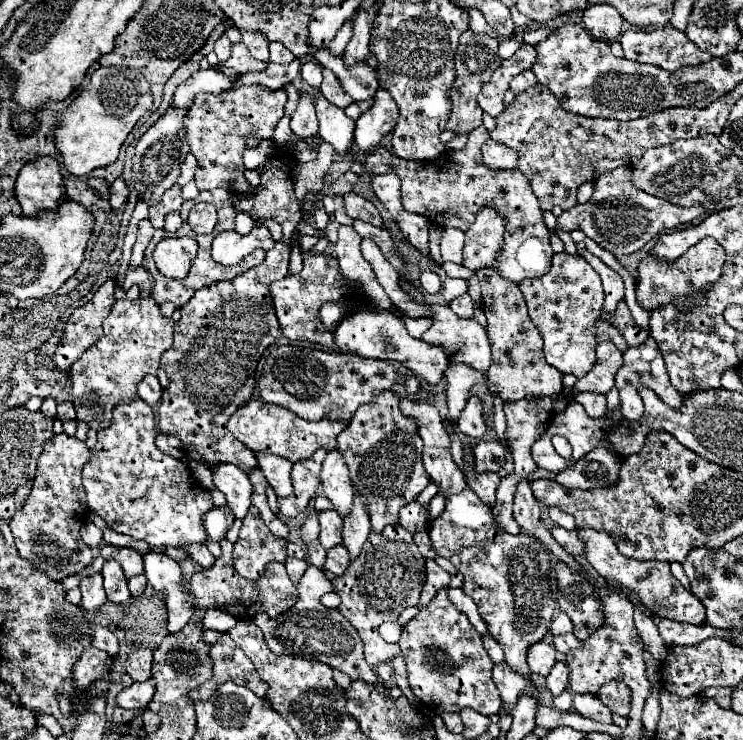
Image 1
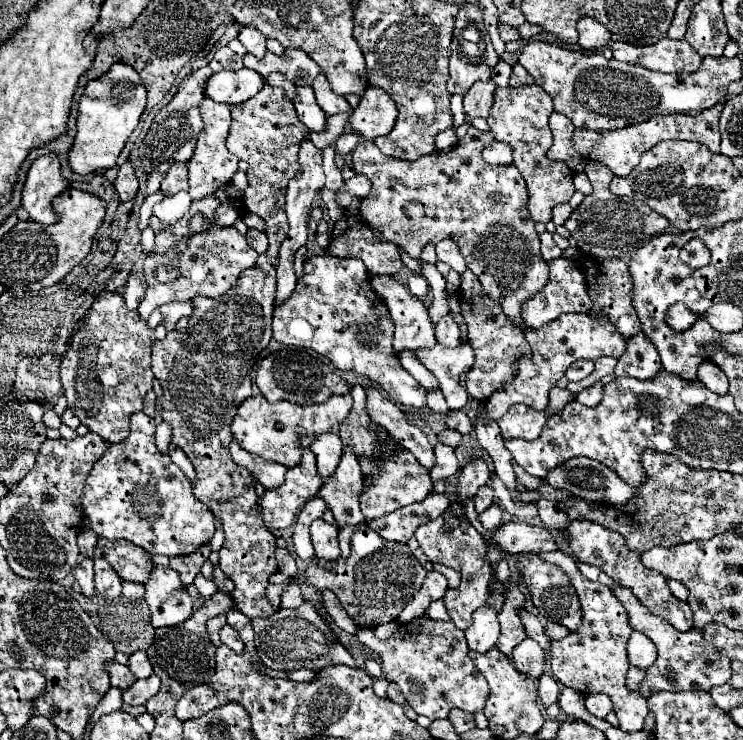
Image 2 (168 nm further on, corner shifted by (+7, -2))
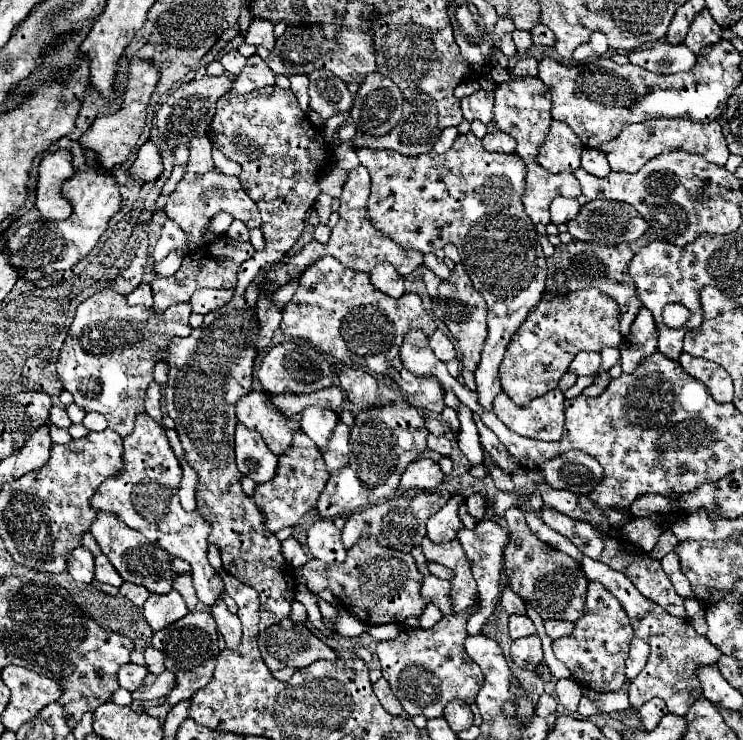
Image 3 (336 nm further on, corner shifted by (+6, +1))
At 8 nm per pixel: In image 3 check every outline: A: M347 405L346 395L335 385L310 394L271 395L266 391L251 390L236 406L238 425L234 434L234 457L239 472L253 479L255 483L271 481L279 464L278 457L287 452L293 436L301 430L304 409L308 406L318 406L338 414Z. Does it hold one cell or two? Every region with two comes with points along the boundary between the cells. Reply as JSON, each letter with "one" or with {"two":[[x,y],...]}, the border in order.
{"A":{"two":[[238,424],[242,423],[256,431],[266,447],[277,458]]}}

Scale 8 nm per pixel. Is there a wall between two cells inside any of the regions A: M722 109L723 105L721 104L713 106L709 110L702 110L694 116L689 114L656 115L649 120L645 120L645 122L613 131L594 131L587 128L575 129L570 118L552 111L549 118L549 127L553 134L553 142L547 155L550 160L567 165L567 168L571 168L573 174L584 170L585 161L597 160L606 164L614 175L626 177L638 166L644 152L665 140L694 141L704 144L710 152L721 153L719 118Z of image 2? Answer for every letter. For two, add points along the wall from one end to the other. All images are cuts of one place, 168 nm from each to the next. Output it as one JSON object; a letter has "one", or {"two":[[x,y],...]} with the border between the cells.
{"A":{"two":[[575,129],[572,132],[572,146],[585,160]]}}

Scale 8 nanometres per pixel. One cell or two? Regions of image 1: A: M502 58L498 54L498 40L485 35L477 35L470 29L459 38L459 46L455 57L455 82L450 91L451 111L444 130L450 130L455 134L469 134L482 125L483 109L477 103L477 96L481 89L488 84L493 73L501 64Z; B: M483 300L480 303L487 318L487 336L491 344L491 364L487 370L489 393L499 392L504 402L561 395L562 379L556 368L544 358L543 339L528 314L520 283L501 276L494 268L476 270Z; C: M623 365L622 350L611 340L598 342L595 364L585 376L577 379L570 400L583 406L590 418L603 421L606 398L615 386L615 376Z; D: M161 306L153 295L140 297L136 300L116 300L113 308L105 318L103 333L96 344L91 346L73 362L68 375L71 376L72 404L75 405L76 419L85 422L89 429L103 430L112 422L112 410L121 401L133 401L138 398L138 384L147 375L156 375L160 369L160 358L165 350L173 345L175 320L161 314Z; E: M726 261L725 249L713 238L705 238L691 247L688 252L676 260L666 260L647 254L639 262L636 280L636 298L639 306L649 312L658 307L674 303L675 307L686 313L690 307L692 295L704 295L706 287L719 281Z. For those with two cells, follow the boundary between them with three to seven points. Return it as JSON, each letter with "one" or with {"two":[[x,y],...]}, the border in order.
{"A":"one","B":"one","C":{"two":[[573,393],[593,392],[604,395]]},"D":"one","E":"one"}

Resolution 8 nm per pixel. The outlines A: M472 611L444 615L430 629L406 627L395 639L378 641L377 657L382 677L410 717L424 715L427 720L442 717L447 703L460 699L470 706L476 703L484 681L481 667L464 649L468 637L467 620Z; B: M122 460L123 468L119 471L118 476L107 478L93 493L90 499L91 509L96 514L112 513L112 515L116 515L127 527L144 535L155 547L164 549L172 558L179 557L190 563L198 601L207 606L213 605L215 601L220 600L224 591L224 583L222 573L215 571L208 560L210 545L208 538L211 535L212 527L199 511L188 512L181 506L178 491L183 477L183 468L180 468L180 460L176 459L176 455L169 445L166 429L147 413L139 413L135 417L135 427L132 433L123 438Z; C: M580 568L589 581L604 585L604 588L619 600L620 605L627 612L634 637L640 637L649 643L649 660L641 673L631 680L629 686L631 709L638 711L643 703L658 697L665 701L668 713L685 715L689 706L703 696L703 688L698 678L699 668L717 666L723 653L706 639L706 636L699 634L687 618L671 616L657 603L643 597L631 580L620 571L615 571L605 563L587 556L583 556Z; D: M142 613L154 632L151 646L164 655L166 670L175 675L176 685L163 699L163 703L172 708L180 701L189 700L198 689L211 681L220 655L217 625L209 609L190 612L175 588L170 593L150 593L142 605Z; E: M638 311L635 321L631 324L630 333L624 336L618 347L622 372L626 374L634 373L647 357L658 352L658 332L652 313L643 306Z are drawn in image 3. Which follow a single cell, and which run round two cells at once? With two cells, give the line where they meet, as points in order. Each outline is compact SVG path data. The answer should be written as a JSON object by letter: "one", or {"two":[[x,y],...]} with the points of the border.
{"A":"one","B":"one","C":"one","D":{"two":[[189,612],[166,627],[153,631]]},"E":"one"}

